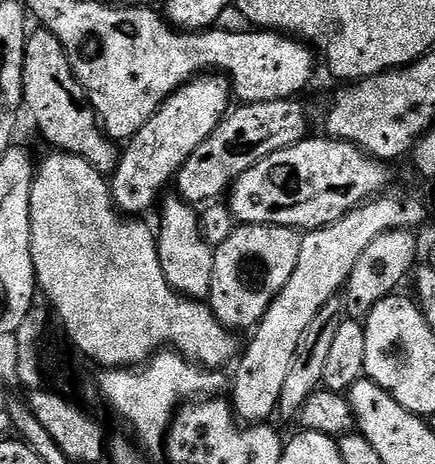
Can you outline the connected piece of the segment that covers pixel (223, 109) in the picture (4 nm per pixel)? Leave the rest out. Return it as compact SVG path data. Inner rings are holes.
M201 74L195 80L183 84L173 95L166 98L166 102L127 141L120 157L120 165L110 176L112 201L117 209L129 217L136 218L147 208L157 207L163 190L167 184L173 183L180 167L214 134L214 130L224 121L230 111L230 85L223 75ZM161 191L161 192L160 192ZM157 199L157 200L156 200Z

